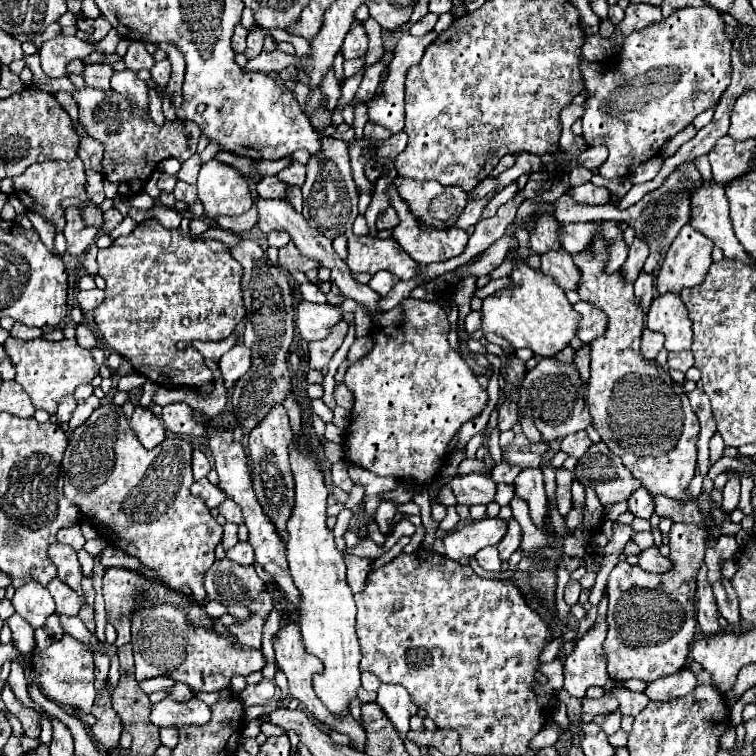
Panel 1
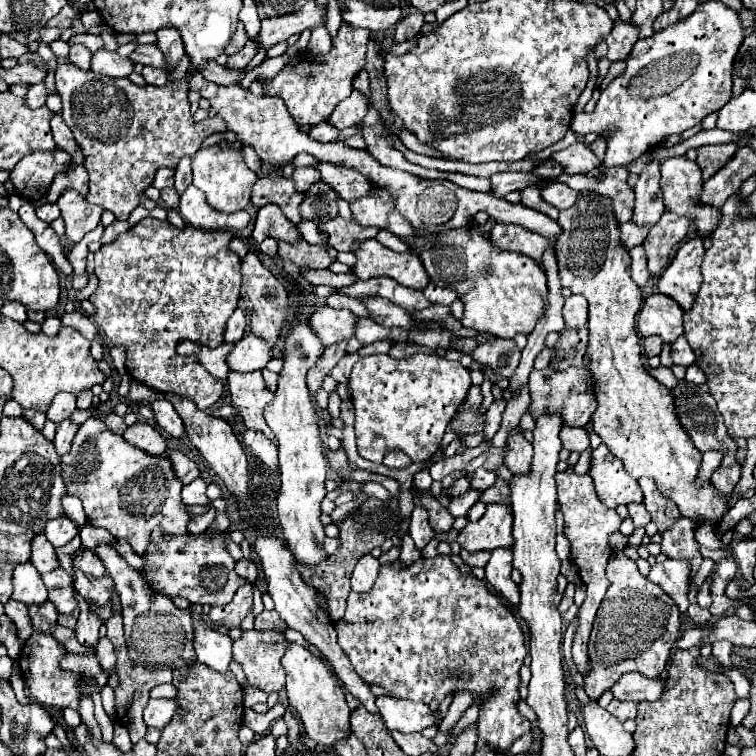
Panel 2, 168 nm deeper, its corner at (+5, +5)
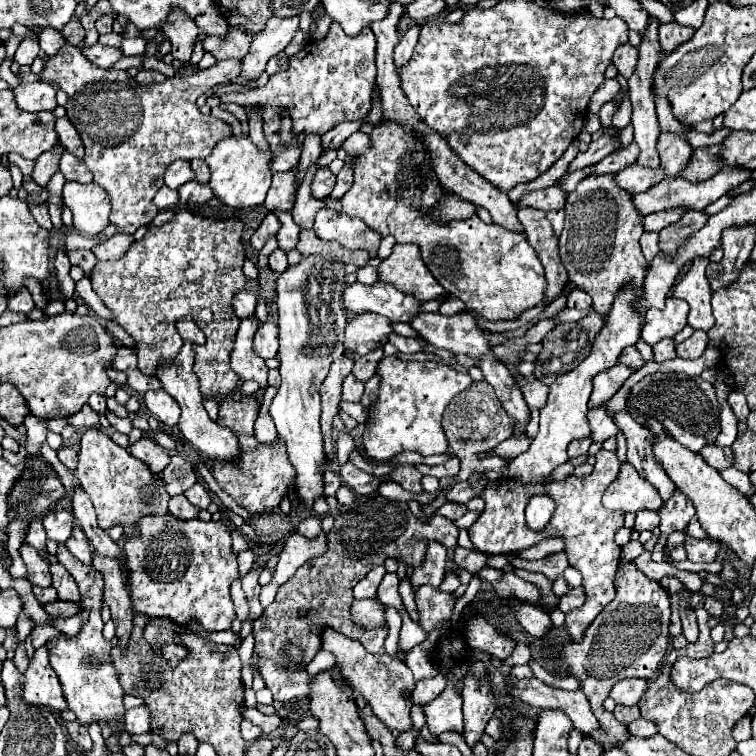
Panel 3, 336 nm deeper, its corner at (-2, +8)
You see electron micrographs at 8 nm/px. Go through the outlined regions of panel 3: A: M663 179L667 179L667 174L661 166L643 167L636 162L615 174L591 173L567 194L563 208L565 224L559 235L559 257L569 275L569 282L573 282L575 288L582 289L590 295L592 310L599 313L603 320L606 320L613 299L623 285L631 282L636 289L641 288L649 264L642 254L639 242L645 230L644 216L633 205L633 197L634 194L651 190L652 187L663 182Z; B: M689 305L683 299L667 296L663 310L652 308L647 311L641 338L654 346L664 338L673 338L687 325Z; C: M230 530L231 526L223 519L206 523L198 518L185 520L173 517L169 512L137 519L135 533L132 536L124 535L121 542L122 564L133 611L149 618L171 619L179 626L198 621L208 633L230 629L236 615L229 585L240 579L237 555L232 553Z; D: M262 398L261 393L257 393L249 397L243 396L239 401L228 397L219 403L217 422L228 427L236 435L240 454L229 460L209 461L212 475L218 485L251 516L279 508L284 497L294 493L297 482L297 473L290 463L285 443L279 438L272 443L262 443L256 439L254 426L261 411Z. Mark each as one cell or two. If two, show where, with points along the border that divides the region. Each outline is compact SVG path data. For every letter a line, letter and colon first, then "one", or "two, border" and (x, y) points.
A: two, border (615, 174), (614, 180), (633, 194)
B: one
C: one
D: one

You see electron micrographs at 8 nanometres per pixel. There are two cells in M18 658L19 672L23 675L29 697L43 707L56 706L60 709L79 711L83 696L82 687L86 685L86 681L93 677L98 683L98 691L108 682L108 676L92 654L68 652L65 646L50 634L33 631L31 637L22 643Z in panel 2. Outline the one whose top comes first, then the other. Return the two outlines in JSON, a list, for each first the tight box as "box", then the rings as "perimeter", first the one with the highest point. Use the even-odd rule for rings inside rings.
[{"box":[18,631,86,711],"perimeter":[[[33,631],[31,637],[22,643],[20,654],[18,655],[20,666],[19,672],[23,675],[26,691],[34,703],[43,707],[56,706],[60,709],[74,709],[79,711],[82,687],[86,681],[82,679],[82,674],[61,668],[61,660],[64,660],[68,651],[65,646],[50,634],[36,633]]]},{"box":[61,652,108,691],"perimeter":[[[68,652],[65,659],[61,660],[61,668],[82,674],[82,679],[85,681],[93,677],[98,683],[98,691],[108,682],[108,676],[102,670],[98,660],[90,653]]]}]

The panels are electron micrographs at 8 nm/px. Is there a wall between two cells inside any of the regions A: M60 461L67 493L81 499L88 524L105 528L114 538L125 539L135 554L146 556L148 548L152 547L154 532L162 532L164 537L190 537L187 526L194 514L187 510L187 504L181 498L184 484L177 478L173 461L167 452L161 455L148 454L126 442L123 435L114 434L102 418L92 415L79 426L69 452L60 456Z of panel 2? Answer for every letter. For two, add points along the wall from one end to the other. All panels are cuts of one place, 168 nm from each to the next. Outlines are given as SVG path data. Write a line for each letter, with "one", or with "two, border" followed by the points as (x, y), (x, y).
A: one

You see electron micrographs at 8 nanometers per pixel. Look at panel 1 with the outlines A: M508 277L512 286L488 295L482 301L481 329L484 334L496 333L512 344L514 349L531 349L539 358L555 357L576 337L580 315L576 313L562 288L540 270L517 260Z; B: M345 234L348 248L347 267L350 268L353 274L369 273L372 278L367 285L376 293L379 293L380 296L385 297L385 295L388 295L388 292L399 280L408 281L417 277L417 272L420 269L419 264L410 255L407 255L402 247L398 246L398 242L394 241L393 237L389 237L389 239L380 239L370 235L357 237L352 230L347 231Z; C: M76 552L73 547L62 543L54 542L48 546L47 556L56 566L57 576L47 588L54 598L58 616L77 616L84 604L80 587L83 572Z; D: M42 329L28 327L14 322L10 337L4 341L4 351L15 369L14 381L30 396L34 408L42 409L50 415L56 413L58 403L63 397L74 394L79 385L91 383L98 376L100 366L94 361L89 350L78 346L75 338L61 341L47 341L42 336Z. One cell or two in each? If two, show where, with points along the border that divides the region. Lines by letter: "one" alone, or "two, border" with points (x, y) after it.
A: one
B: two, border (372, 276), (378, 270), (383, 269), (399, 279)
C: two, border (57, 575), (69, 586), (81, 597)
D: two, border (10, 336), (13, 335), (21, 340), (30, 340), (41, 336)

